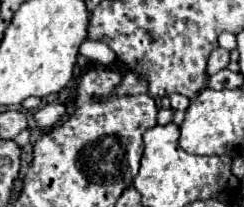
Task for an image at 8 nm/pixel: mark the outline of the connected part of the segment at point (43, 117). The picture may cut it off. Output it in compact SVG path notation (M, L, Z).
M45 105L43 109L35 111L35 123L39 129L49 129L53 127L53 123L57 123L61 119L61 115L65 113L63 105Z

